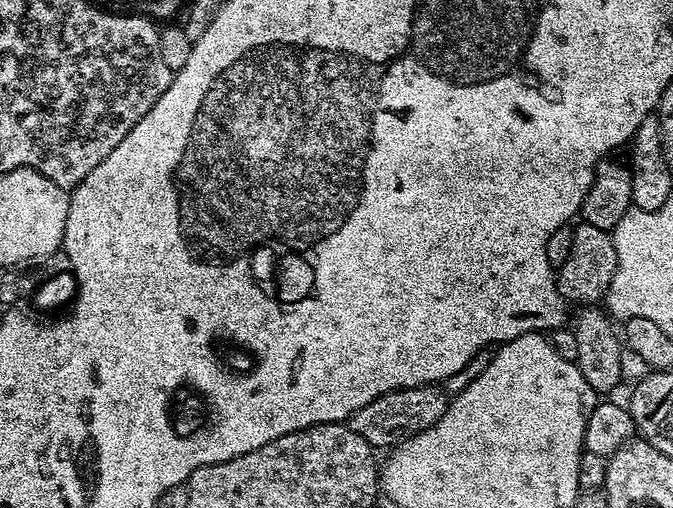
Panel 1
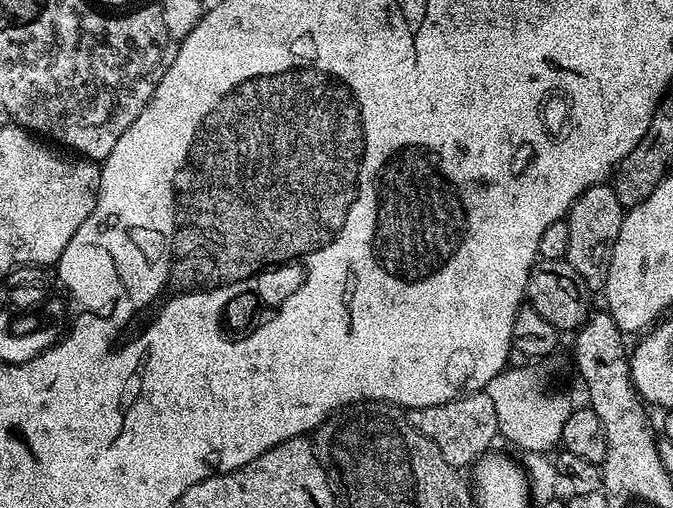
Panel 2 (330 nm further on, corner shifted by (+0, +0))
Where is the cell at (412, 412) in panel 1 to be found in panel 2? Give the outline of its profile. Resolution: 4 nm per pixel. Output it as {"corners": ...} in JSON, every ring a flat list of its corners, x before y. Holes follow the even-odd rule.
{"corners":[[487,391,469,392,466,396,460,396,457,400,448,400,438,406,426,406,425,408,413,408,407,413,408,419,416,431,420,432,430,442,434,442,440,450,440,457,457,470,475,465,481,456,485,455,493,447,492,439,498,436,498,414,494,414,494,402,490,402]]}

